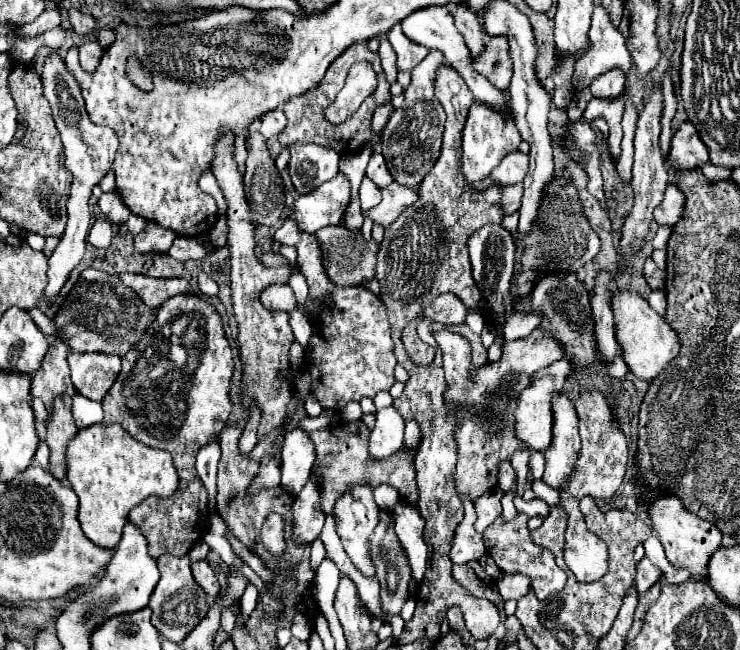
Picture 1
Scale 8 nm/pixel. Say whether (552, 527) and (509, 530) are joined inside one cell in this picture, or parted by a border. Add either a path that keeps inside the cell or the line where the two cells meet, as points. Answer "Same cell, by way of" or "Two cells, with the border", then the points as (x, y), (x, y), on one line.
Two cells, with the border (530, 531), (531, 541), (539, 547), (544, 547), (546, 550), (551, 551), (555, 556), (557, 565), (562, 570), (566, 570)

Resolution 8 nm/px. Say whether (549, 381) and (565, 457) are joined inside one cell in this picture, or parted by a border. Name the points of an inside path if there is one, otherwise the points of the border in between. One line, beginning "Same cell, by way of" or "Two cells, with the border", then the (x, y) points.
Two cells, with the border (544, 452), (549, 443), (551, 443), (552, 437), (553, 412), (551, 411), (551, 395), (559, 394), (563, 390)

